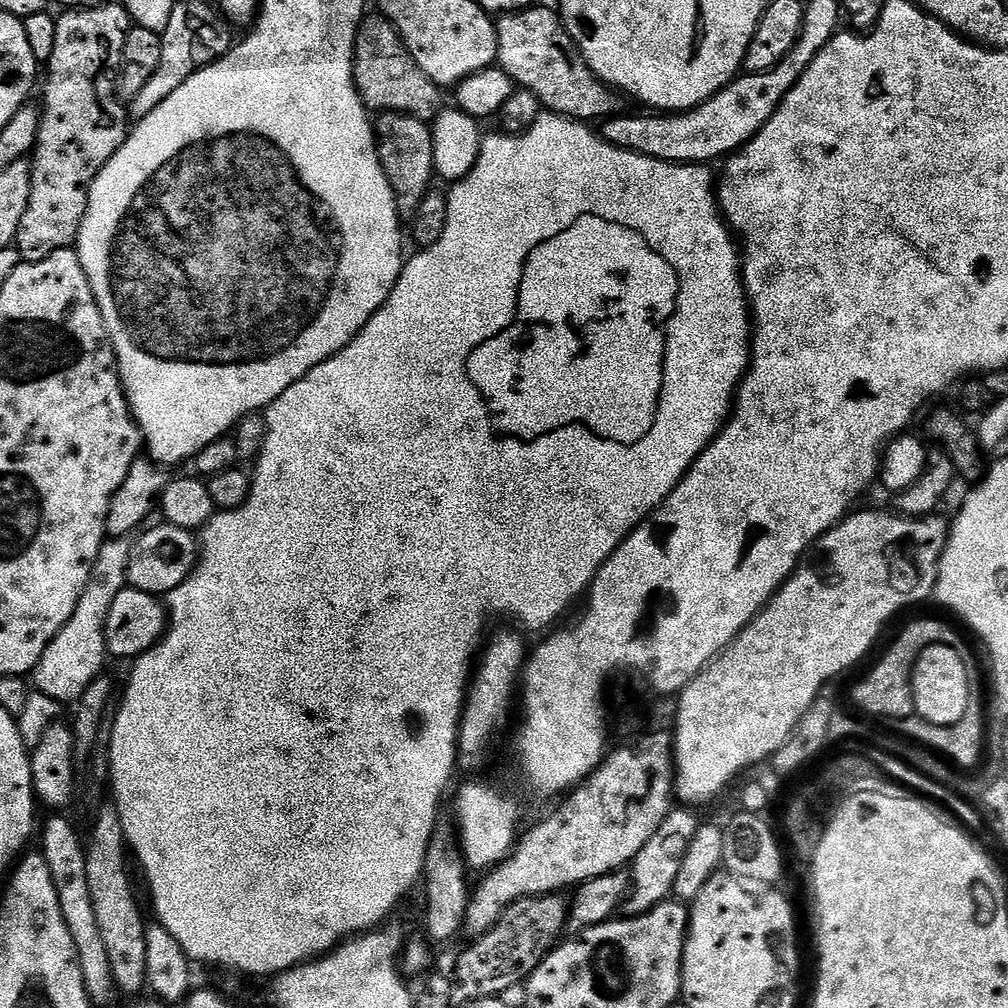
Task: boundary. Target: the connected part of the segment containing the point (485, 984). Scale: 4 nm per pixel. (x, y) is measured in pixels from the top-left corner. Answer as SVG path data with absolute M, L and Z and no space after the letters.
M560 894L551 896L527 896L518 902L514 902L498 918L496 924L488 932L475 937L472 945L456 960L456 969L450 972L452 981L452 1003L459 1006L471 1006L476 1000L491 1000L499 998L502 990L510 990L510 986L518 986L527 980L529 974L538 967L544 957L552 951L554 945L565 935L565 924L570 918L570 904Z

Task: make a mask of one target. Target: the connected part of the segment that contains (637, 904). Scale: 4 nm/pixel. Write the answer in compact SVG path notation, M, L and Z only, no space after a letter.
M684 806L673 807L662 822L662 826L654 830L650 842L646 842L642 850L638 850L630 865L630 887L622 904L624 916L641 916L643 912L649 912L651 908L672 896L674 877L678 874L682 854L686 854L686 846L690 846L690 838L694 838L702 823L701 817L696 817L692 812L695 811Z

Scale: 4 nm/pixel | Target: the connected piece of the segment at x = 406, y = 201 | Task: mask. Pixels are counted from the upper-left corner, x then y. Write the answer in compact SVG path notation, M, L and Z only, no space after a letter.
M383 111L375 117L376 153L382 170L392 187L396 210L401 217L411 217L418 210L422 198L433 187L432 167L436 164L438 144L432 141L432 132L425 121L404 112Z

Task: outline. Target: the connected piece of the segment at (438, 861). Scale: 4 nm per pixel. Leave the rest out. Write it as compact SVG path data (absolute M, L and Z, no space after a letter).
M441 819L432 831L424 859L424 928L428 931L427 939L433 945L444 944L455 938L464 928L464 917L468 912L470 899L470 870L466 865L458 839L457 829L451 819Z

